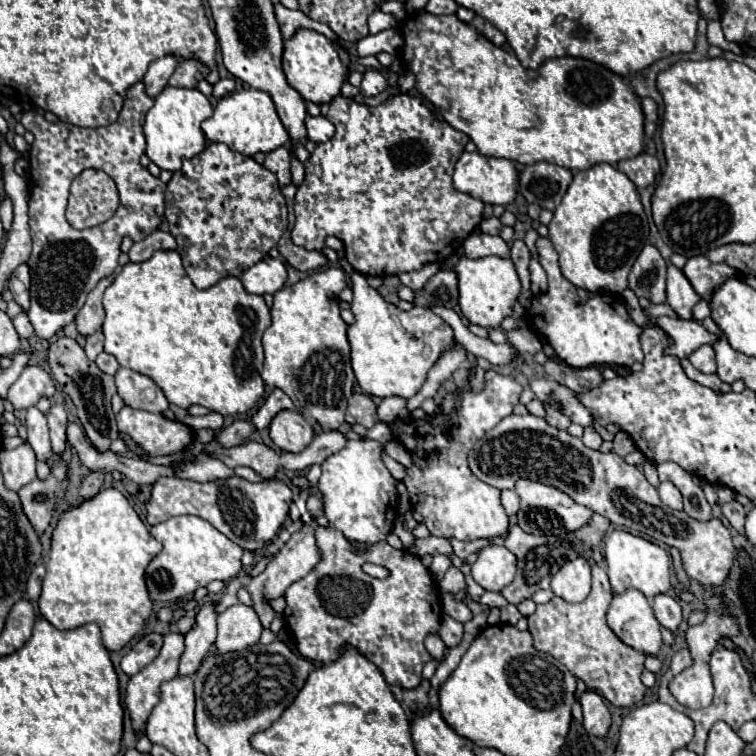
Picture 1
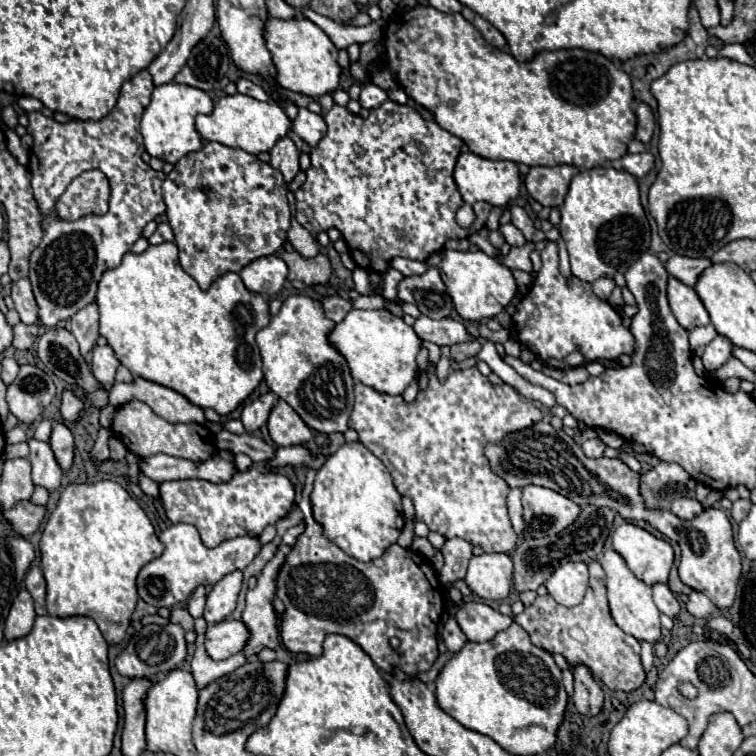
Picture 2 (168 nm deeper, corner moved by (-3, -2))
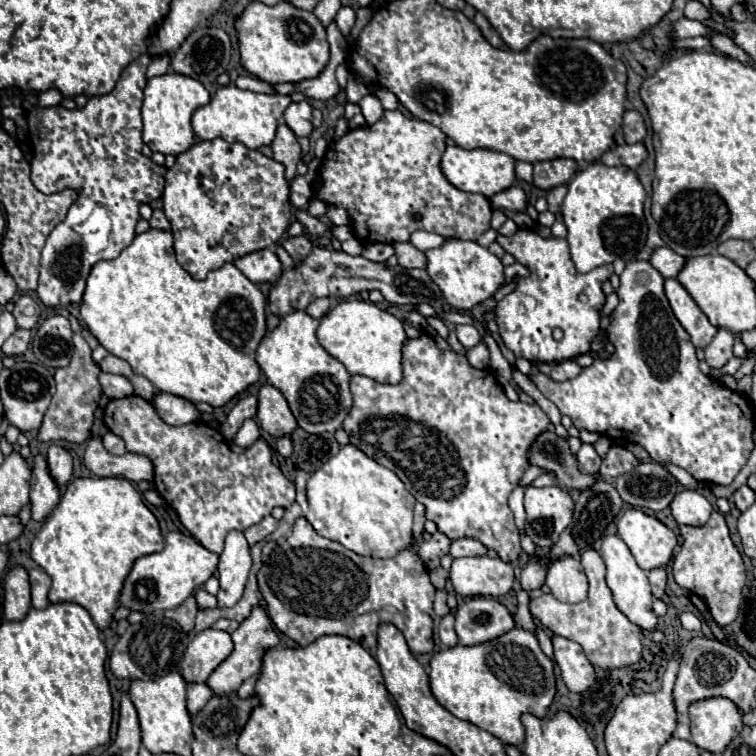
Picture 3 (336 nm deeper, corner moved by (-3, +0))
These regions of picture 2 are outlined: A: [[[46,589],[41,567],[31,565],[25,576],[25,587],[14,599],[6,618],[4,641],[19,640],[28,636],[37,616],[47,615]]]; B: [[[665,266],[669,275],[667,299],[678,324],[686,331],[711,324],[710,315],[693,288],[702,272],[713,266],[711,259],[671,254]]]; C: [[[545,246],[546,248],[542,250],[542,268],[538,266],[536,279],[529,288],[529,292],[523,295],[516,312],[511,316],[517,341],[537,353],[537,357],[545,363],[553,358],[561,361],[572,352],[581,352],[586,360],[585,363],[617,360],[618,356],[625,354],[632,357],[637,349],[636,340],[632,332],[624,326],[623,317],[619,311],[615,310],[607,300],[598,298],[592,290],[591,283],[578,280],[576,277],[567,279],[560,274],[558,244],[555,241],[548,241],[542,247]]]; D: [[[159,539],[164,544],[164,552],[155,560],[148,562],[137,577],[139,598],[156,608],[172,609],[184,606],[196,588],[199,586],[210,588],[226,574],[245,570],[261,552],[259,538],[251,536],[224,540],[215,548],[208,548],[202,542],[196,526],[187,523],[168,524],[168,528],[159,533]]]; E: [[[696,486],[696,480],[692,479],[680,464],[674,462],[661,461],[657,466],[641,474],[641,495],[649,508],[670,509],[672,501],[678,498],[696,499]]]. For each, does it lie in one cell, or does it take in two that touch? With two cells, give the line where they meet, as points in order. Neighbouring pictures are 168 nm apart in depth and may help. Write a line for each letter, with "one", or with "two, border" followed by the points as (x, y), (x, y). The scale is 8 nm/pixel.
A: two, border (24, 587), (33, 600), (34, 611), (37, 615)
B: two, border (669, 275), (673, 275), (692, 287)
C: one
D: one
E: one

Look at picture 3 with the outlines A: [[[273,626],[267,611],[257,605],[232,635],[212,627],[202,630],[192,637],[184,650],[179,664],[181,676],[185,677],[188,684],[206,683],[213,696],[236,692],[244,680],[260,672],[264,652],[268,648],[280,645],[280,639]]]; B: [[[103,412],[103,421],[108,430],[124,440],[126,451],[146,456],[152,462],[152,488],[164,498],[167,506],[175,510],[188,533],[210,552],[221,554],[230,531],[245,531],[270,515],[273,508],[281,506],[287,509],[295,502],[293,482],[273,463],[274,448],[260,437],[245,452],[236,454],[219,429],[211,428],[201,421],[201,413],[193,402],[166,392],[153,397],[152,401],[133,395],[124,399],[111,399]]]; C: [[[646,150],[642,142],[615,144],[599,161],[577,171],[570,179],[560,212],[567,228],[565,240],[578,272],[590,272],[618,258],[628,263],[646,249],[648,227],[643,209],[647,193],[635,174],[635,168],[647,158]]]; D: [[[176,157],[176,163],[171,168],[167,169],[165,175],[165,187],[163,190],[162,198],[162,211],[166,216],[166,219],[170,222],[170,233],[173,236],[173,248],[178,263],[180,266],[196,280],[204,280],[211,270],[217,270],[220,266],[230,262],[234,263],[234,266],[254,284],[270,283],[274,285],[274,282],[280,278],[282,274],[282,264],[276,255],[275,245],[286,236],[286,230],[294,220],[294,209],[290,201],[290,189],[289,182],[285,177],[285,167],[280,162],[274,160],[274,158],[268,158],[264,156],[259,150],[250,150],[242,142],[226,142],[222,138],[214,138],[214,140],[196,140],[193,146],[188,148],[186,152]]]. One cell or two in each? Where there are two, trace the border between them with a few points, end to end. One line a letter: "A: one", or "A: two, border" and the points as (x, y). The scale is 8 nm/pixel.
A: two, border (231, 635), (231, 651), (209, 674), (205, 682)
B: two, border (152, 401), (157, 414), (171, 425), (183, 425), (192, 421), (200, 421)
C: two, border (599, 160), (609, 166), (626, 165), (634, 171)
D: two, border (274, 248), (263, 247), (240, 255), (232, 262)

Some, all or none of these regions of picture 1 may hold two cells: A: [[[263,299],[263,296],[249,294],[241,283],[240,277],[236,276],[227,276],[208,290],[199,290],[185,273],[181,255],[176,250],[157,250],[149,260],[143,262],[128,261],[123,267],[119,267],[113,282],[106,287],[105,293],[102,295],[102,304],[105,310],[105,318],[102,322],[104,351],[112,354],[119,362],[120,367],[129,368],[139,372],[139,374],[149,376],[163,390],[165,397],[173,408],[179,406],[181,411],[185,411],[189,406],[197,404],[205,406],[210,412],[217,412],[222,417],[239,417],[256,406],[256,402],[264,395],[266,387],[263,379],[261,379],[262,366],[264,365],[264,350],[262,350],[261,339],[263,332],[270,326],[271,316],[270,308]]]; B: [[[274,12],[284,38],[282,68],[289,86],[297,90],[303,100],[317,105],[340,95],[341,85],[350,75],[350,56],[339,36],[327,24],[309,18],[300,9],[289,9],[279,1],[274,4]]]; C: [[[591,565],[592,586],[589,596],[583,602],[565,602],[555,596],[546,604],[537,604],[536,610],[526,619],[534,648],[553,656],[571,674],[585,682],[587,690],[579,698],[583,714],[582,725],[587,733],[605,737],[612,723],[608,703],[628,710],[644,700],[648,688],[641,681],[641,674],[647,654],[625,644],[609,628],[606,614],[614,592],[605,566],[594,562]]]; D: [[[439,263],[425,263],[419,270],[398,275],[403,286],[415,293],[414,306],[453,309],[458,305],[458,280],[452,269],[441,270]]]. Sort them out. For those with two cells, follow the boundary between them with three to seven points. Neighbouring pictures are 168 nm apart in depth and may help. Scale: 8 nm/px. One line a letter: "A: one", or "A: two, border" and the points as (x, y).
A: one
B: two, border (284, 39), (297, 29), (307, 27), (341, 43)
C: two, border (587, 689), (594, 689), (608, 702)
D: two, border (440, 269), (427, 281), (414, 291)

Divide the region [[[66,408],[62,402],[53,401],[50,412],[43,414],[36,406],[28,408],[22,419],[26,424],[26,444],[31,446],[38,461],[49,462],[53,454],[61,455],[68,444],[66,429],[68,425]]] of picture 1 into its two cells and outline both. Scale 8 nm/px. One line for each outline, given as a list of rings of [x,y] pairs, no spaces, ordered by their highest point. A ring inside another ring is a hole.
[[[53,401],[50,412],[46,414],[53,453],[58,454],[60,458],[68,444],[66,436],[68,413],[65,409],[61,401],[58,404],[57,401]]]
[[[36,406],[28,408],[24,413],[27,418],[22,419],[26,424],[27,440],[26,444],[31,446],[38,461],[49,462],[49,458],[53,456],[53,449],[50,442],[50,435],[46,414],[43,414]]]

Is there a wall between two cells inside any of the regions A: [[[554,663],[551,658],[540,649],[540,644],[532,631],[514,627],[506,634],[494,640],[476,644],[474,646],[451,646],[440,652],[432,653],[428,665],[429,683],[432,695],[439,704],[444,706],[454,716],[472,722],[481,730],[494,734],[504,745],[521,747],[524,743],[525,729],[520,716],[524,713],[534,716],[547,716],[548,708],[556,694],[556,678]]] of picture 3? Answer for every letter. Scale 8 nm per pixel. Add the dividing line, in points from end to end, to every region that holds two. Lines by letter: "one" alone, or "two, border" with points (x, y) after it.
A: one

